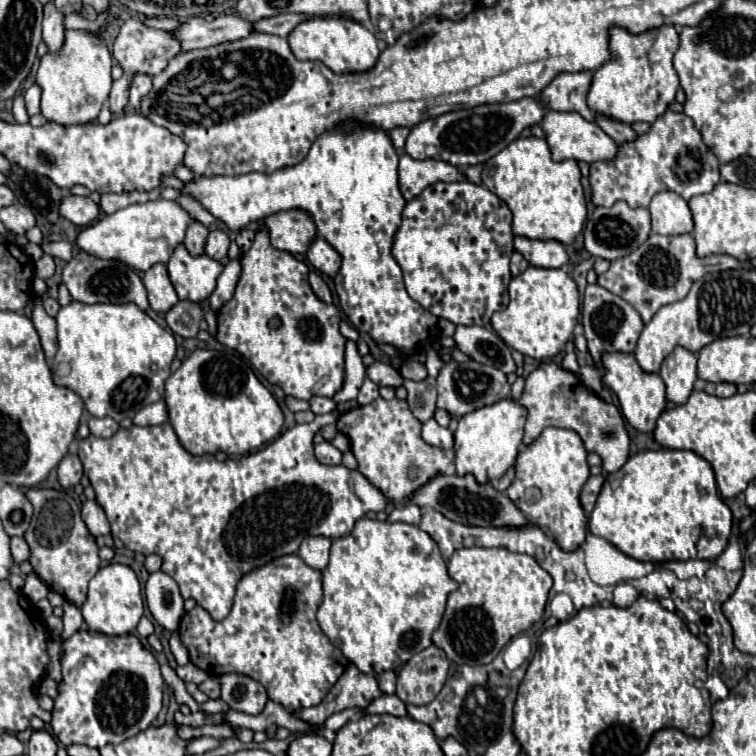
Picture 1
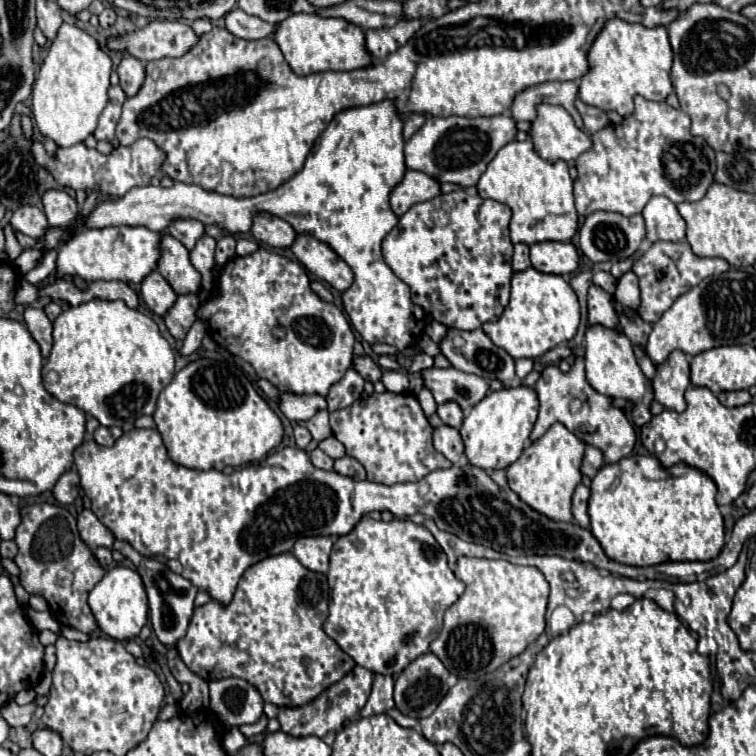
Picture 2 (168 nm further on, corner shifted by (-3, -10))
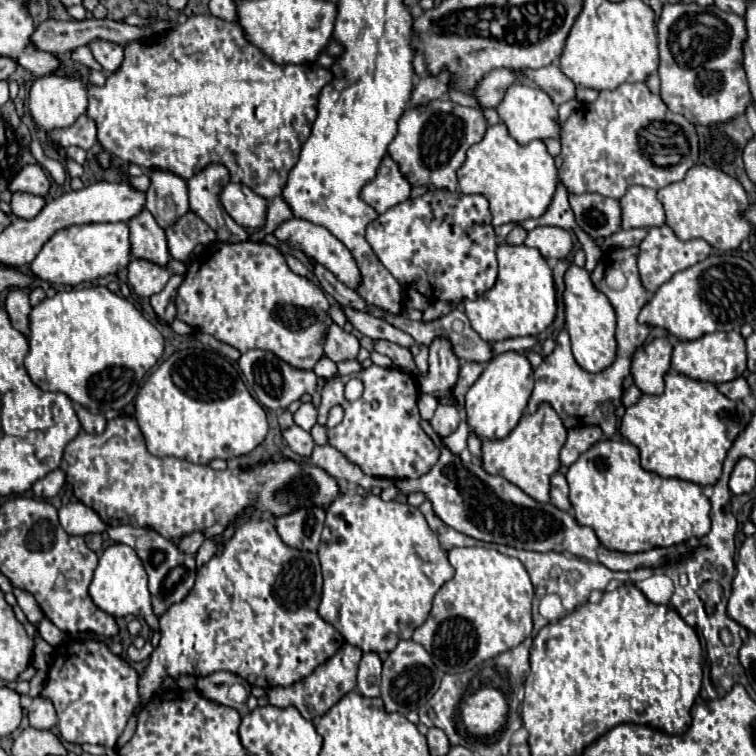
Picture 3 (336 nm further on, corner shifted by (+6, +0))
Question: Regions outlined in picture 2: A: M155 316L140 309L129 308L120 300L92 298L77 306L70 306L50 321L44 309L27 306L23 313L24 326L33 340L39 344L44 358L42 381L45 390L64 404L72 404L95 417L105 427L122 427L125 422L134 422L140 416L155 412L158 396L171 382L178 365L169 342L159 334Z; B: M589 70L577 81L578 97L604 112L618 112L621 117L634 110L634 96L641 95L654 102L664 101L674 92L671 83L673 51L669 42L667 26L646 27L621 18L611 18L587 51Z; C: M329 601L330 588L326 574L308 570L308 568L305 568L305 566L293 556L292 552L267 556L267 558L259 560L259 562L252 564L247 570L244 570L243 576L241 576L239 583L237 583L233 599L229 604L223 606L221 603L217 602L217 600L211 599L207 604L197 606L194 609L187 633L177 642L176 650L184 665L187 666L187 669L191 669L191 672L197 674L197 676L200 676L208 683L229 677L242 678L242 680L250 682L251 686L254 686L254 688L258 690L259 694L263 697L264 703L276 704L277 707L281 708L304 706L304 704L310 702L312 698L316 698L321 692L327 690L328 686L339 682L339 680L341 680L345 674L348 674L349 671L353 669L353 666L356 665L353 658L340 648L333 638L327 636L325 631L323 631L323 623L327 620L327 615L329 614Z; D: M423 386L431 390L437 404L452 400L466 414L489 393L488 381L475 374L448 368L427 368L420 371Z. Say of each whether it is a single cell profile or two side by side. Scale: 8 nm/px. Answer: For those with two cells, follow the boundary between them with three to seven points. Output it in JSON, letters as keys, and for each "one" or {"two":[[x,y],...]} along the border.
{"A":{"two":[[52,321],[51,346],[46,359]]},"B":"one","C":"one","D":"one"}

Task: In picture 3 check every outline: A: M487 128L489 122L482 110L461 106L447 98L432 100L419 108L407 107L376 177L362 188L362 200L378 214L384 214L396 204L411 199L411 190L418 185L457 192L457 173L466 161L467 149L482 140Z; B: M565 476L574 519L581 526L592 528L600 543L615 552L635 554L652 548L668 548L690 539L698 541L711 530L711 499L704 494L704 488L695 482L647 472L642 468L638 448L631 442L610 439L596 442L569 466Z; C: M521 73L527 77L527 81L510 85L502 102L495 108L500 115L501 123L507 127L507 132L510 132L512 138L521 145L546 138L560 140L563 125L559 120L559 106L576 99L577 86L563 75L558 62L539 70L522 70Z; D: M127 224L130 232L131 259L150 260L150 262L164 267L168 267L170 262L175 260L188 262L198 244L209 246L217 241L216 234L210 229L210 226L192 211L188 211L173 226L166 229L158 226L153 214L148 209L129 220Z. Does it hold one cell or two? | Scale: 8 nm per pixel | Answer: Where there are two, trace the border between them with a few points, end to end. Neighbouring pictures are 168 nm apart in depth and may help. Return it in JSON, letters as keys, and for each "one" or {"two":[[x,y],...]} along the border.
{"A":{"two":[[387,155],[398,165],[412,187]]},"B":"one","C":{"two":[[527,81],[537,85],[558,107]]},"D":{"two":[[165,229],[167,250],[173,260]]}}

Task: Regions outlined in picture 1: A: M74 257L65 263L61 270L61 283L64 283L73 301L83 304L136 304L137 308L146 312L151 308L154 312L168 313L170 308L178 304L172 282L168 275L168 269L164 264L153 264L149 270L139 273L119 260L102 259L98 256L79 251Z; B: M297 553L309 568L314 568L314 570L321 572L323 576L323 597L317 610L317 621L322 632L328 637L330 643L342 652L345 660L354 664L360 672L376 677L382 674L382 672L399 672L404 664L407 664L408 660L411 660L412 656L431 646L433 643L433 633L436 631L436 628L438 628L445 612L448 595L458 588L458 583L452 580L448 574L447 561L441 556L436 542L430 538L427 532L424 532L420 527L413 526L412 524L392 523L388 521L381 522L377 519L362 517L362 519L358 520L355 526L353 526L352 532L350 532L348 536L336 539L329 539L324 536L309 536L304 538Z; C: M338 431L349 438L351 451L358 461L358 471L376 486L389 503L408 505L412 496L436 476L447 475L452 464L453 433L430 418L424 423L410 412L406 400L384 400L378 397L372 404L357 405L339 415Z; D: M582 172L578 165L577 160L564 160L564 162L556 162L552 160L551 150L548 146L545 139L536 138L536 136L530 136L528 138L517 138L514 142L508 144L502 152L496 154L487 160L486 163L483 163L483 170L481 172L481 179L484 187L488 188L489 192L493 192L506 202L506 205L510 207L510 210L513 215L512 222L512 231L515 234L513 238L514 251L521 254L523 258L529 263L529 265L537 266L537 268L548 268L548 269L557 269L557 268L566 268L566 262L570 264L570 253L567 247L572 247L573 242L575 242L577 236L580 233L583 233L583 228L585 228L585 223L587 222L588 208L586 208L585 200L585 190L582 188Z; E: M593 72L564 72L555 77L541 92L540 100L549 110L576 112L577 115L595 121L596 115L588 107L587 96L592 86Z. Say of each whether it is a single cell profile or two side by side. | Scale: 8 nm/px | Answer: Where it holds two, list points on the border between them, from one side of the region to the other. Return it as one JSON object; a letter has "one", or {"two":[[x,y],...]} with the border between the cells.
{"A":{"two":[[142,274],[141,282],[146,290],[147,302],[150,307]]},"B":{"two":[[331,539],[328,560],[321,573]]},"C":{"two":[[422,423],[420,436],[426,443],[452,449]]},"D":{"two":[[515,235],[523,235],[531,239],[556,239],[567,246]]},"E":"one"}

